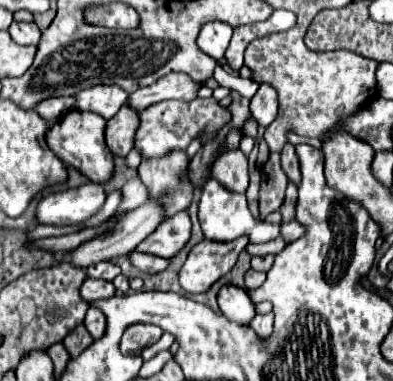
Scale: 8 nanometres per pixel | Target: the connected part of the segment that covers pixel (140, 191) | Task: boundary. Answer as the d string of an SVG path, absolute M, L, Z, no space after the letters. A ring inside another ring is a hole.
M131 178L125 182L123 186L123 202L121 206L117 208L115 214L123 214L127 210L133 210L135 206L141 206L145 204L149 198L147 198L147 186L143 186L143 182L139 182L139 178Z

